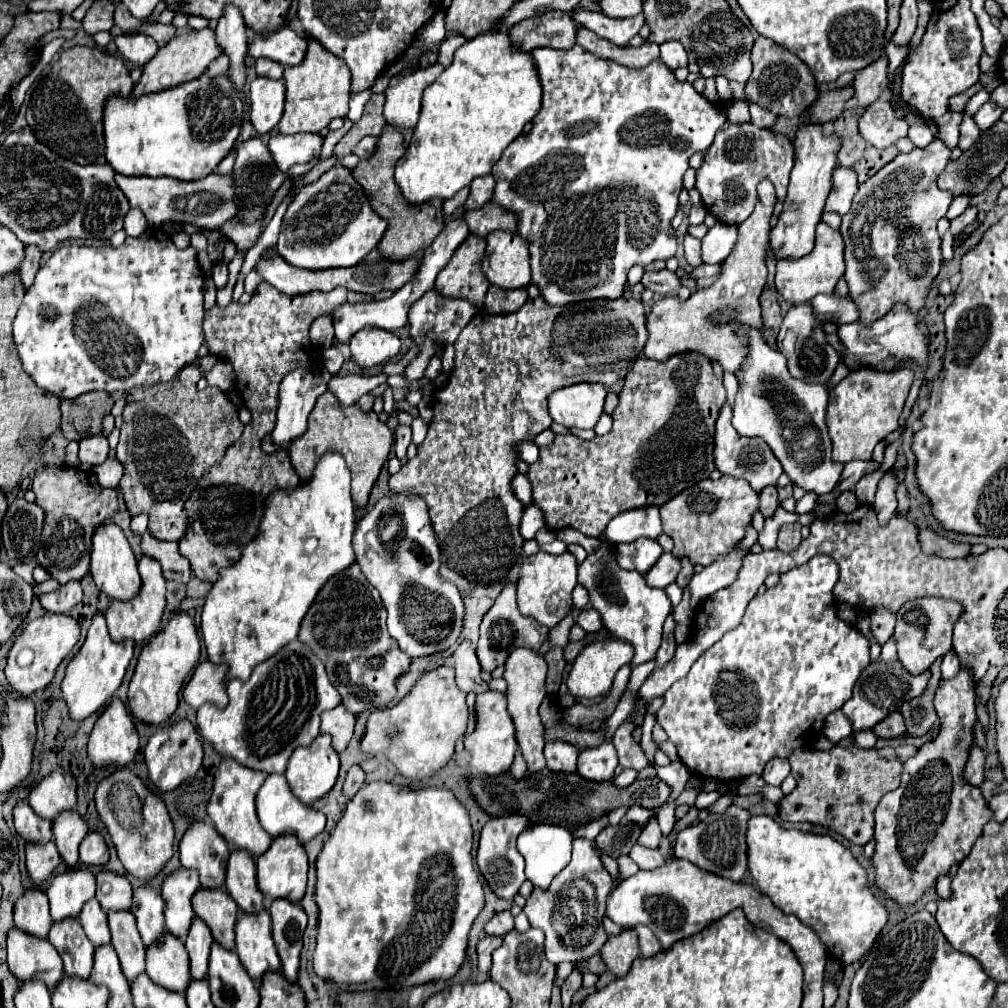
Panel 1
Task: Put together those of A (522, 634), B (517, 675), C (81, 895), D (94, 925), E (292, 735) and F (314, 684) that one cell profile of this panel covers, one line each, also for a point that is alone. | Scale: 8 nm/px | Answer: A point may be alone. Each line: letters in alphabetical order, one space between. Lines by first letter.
A
B
C
D
E F

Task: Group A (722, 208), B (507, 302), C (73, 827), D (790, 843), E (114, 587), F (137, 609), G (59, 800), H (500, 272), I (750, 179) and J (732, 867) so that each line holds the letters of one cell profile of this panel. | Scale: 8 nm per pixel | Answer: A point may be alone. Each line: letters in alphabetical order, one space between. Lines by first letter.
A I
B
C
D
E
F
G
H
J

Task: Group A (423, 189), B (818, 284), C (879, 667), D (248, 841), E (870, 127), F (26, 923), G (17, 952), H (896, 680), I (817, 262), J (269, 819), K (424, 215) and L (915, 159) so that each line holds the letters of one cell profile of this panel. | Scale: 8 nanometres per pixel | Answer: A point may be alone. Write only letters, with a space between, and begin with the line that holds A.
A
B I
C H
D
E
F
G
J
K
L

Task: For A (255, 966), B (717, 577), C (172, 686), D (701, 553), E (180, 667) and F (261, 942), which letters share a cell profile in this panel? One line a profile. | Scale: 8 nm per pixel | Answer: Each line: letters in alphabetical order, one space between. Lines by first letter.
A F
B
C E
D

